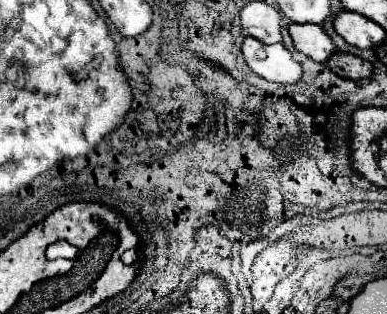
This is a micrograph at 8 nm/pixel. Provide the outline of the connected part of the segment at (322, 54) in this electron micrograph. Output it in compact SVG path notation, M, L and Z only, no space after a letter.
M292 23L292 25L288 25L288 33L292 37L294 49L314 61L324 63L326 59L330 59L332 51L336 51L332 39L322 31L320 25Z

